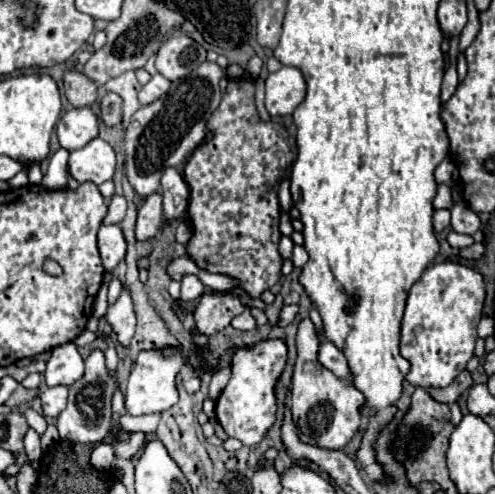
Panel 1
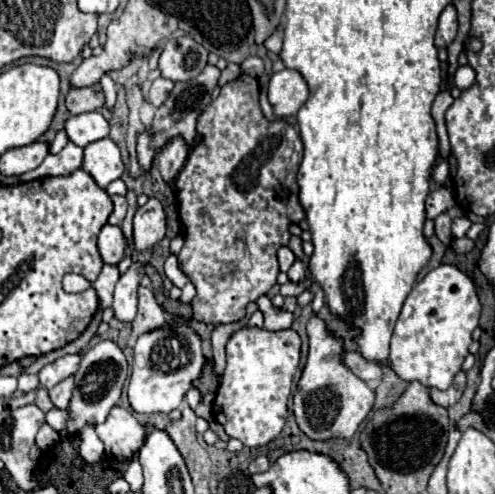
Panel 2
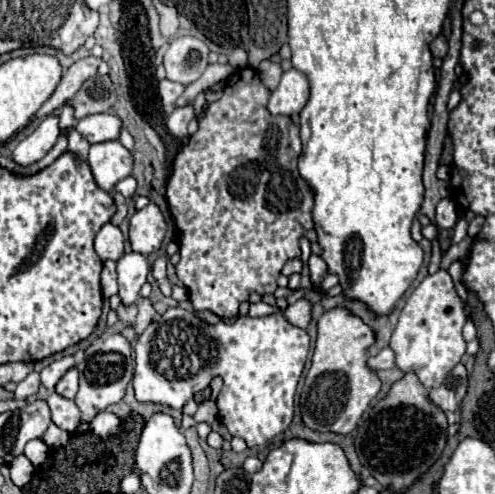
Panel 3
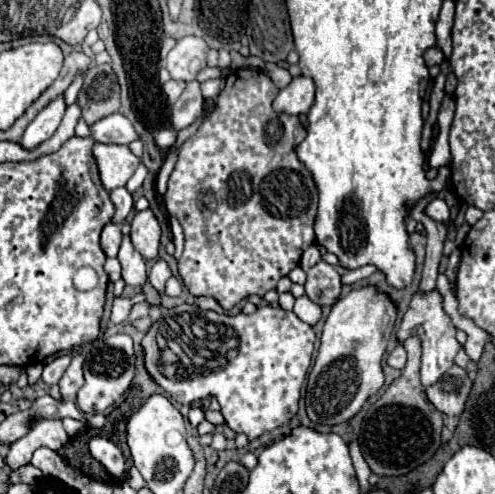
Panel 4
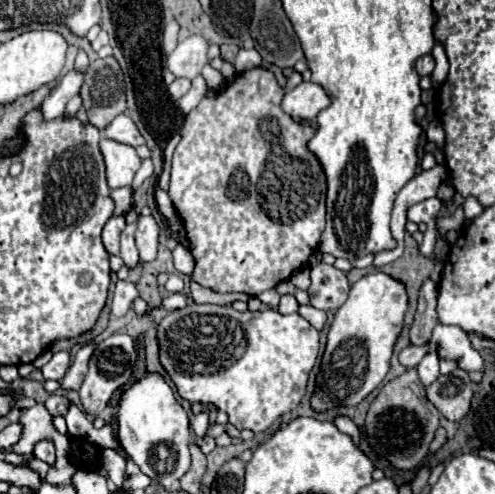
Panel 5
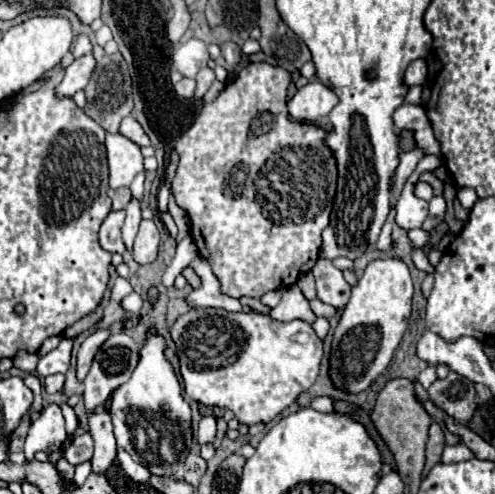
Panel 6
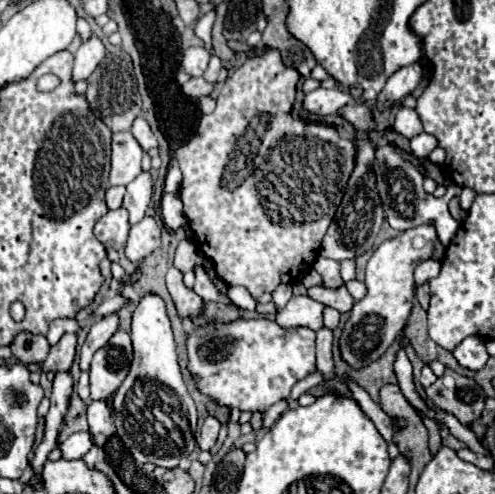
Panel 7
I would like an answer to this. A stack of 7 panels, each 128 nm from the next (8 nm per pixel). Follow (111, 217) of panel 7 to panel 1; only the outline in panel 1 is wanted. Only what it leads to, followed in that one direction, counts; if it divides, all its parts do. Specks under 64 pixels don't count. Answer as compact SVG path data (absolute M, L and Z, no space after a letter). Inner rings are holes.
M106 224L100 226L98 250L102 256L102 266L106 268L106 272L112 272L126 254L126 240L120 226L106 226Z

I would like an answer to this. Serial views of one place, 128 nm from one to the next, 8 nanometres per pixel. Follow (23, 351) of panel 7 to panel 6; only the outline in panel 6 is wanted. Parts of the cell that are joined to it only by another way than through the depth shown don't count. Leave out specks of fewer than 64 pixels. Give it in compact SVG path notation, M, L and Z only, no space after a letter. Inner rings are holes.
M18 352L14 358L14 366L18 370L26 370L26 372L36 372L36 364L38 364L38 354L30 354L30 352Z

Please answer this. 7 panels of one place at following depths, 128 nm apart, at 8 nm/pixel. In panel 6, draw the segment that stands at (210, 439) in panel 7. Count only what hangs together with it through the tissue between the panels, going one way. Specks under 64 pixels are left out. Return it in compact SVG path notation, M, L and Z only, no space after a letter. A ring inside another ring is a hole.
M204 416L200 420L200 428L198 428L198 442L206 444L206 442L214 442L216 436L216 418L214 416Z

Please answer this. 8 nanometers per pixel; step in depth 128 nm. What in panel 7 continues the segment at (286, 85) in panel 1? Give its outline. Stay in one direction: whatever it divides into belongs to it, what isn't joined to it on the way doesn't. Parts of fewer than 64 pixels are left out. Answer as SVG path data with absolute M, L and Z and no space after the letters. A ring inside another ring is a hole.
M316 88L308 94L304 94L302 108L316 114L316 116L326 116L326 114L336 114L344 104L354 102L352 96L340 88L326 90L326 88Z

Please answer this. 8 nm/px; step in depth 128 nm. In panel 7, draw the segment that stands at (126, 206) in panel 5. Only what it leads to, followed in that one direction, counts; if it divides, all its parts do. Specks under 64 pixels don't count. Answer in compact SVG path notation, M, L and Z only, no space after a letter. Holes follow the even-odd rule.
M112 186L106 190L106 204L110 210L114 208L120 208L122 206L122 198L126 194L126 188L124 186Z

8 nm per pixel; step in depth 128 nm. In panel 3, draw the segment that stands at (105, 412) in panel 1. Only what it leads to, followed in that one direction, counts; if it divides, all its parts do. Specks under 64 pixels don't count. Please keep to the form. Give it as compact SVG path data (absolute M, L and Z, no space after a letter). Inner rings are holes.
M112 334L106 338L96 338L88 348L78 350L74 356L76 356L76 370L80 374L80 390L74 402L82 412L82 420L92 422L92 418L98 412L122 400L124 390L132 380L134 360L130 354L130 344L122 334Z

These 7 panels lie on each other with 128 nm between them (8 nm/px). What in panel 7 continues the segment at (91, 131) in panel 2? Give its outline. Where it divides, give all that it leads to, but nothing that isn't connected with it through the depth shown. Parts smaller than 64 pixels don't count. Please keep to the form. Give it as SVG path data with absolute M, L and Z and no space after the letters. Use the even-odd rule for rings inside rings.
M136 118L134 124L132 124L132 128L130 128L130 132L132 132L132 136L138 140L138 144L140 144L144 150L156 146L156 138L154 138L154 134L152 134L152 130L148 128L148 122L146 122L144 118Z

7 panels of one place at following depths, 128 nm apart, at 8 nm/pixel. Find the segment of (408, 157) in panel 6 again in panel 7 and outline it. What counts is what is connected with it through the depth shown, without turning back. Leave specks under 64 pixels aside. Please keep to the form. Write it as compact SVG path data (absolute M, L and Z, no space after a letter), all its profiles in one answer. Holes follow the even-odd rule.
M422 132L410 140L410 154L416 158L426 158L436 146L438 146L438 140L434 136Z

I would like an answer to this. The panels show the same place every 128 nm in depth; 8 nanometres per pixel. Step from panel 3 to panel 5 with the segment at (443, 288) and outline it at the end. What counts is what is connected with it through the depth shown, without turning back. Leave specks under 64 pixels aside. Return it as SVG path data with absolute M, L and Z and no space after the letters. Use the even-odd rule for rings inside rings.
M438 348L428 352L422 362L418 364L418 374L420 374L420 382L428 388L438 376L440 376L440 356L438 356Z

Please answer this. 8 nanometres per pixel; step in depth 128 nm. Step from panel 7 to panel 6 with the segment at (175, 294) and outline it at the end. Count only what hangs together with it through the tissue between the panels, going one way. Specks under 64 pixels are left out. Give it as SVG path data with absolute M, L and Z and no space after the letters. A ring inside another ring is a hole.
M187 236L183 241L179 242L176 247L175 256L171 264L167 267L166 272L164 272L164 276L162 276L162 284L164 286L172 286L174 278L178 274L181 274L182 270L198 255L198 248L191 236Z

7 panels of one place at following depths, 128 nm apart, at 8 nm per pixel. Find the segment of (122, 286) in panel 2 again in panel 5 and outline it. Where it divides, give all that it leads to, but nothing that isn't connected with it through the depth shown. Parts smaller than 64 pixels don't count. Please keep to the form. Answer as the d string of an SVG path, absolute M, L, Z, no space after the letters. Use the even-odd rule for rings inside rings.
M126 224L124 232L122 232L122 244L120 244L120 258L124 260L128 270L132 270L140 264L138 248L134 244L134 232L136 232L136 224Z

